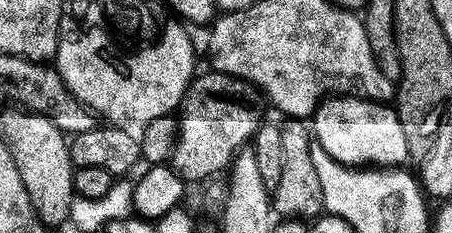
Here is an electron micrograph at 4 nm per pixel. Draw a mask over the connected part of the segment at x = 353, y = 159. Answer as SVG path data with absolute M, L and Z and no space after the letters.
M336 95L321 104L312 123L315 144L338 163L353 167L375 167L377 170L399 169L409 164L405 132L402 131L395 108L387 104Z

